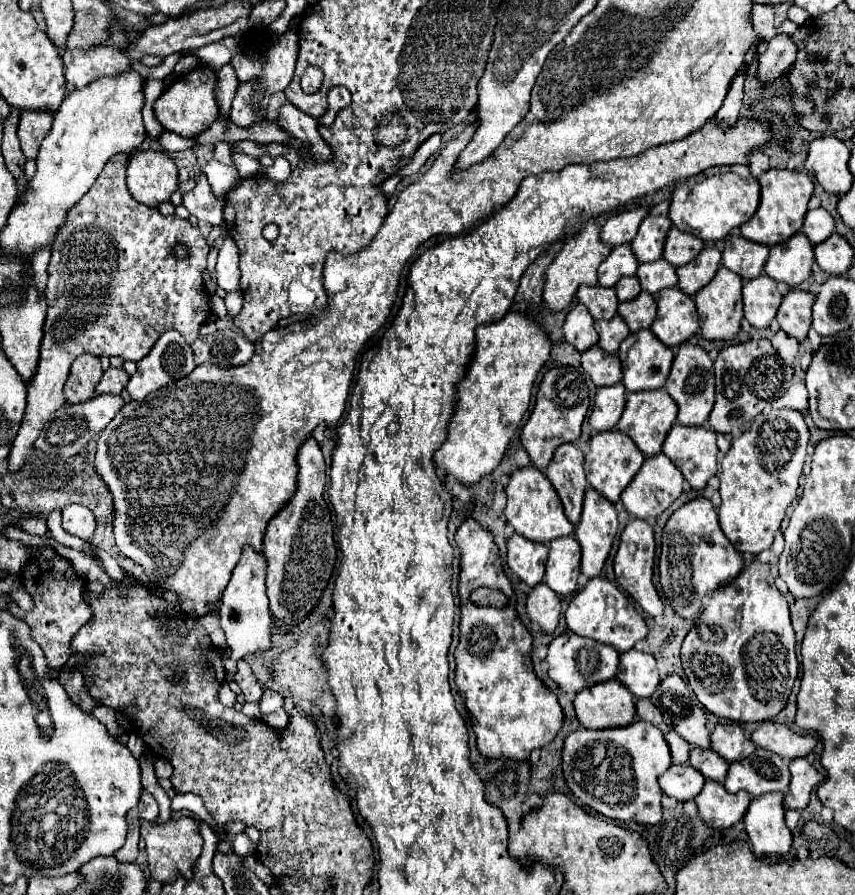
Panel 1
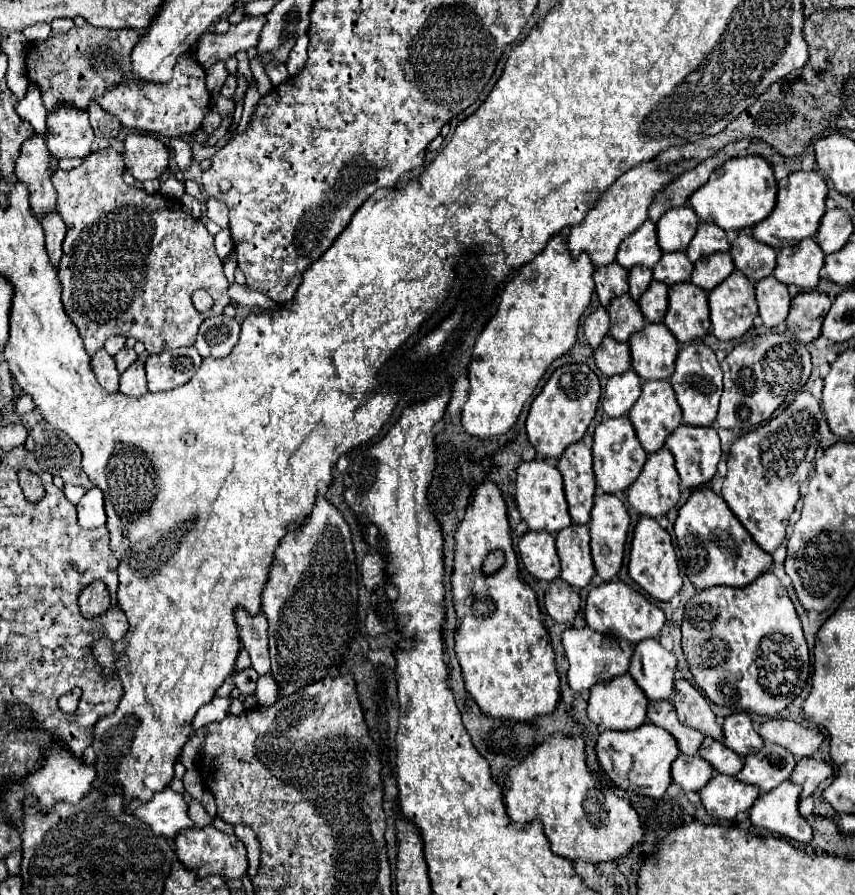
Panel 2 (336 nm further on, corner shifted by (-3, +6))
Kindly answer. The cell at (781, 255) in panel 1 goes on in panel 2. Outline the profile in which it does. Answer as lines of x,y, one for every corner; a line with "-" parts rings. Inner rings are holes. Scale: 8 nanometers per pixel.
805,239
795,247
785,247
777,253
777,267
773,275
785,283
803,291
815,289
819,283
819,271
823,267
823,251
813,239

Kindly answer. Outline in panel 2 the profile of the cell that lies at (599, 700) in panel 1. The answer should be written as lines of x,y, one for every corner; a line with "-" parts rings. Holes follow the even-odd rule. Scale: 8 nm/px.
625,673
621,677
613,677
609,681
601,681
601,683
593,685
587,715
599,729
627,731
627,729
637,729
637,727
641,727
641,723
645,723
647,703
649,703
649,699
645,697
645,693
641,693
641,689
637,689
637,683
633,681
633,677
629,677
629,673

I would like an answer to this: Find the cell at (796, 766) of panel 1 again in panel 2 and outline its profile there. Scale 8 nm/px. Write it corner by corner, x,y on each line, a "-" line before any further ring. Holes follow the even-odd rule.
815,757
801,759
791,773
791,781
803,787
801,797
809,797
829,777
833,777
833,765

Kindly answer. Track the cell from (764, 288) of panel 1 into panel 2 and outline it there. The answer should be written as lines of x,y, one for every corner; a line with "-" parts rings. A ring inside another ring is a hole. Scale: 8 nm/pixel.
773,275
761,279
757,283
757,303
759,303
759,317
763,319
765,327
781,325
787,319
791,303
787,285
777,281

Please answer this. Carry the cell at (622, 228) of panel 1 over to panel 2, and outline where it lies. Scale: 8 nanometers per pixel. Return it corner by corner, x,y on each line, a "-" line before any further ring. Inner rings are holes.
741,139
737,143
729,143
725,149
721,149
717,155
713,155
711,159
703,161
701,165
697,165
695,169
679,175
659,197
657,201
649,207
649,219
651,221
659,221
661,215
673,207
683,207
689,205
689,197
709,181
709,175
721,167
727,159
737,157
741,151
745,151
749,147
749,139

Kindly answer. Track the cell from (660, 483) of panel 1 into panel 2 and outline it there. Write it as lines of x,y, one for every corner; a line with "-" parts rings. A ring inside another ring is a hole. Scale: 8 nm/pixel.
661,447
657,453
647,457
641,475
627,489
629,505
639,515
647,517
667,515
667,511
677,505
679,495
679,473
667,447

